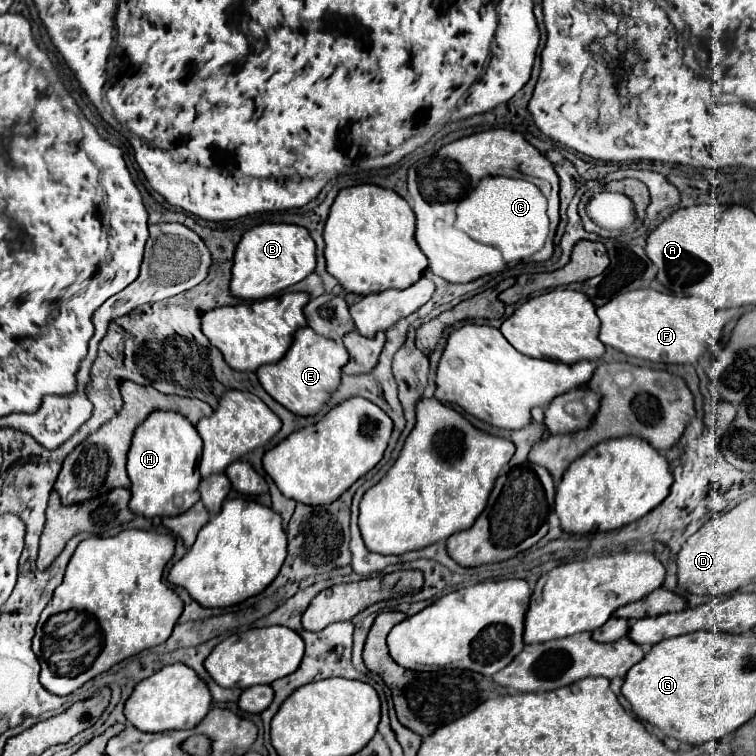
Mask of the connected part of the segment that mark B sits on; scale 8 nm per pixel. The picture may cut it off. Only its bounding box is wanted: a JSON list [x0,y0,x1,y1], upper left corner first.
[231,224,315,300]

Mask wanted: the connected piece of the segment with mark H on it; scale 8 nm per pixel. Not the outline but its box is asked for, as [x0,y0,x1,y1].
[127,412,201,518]

